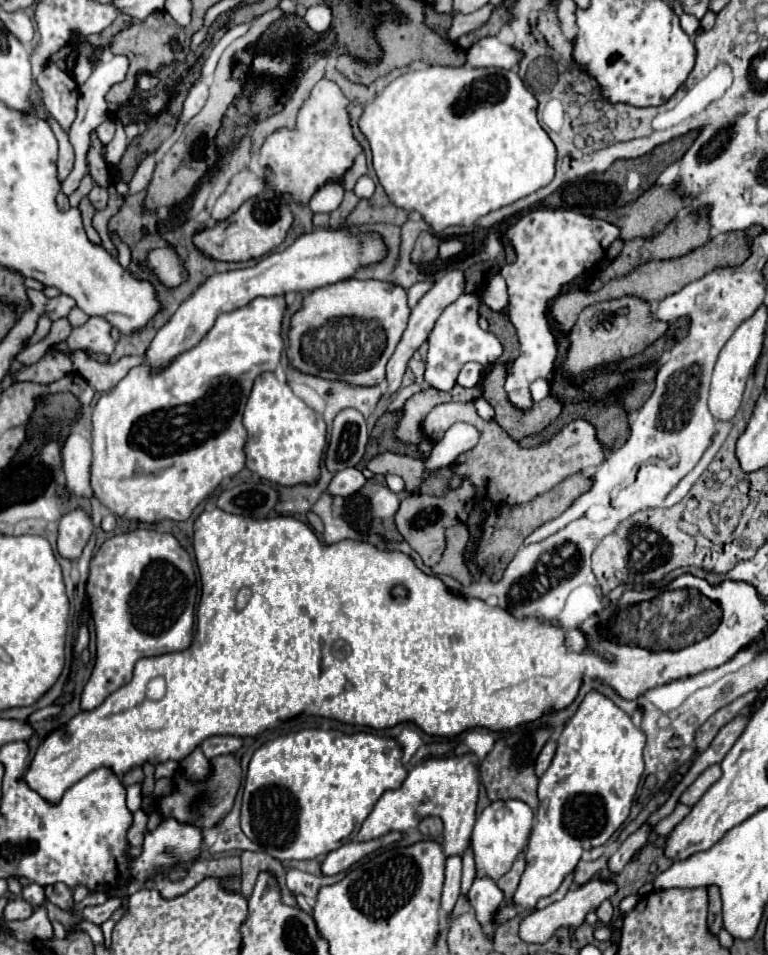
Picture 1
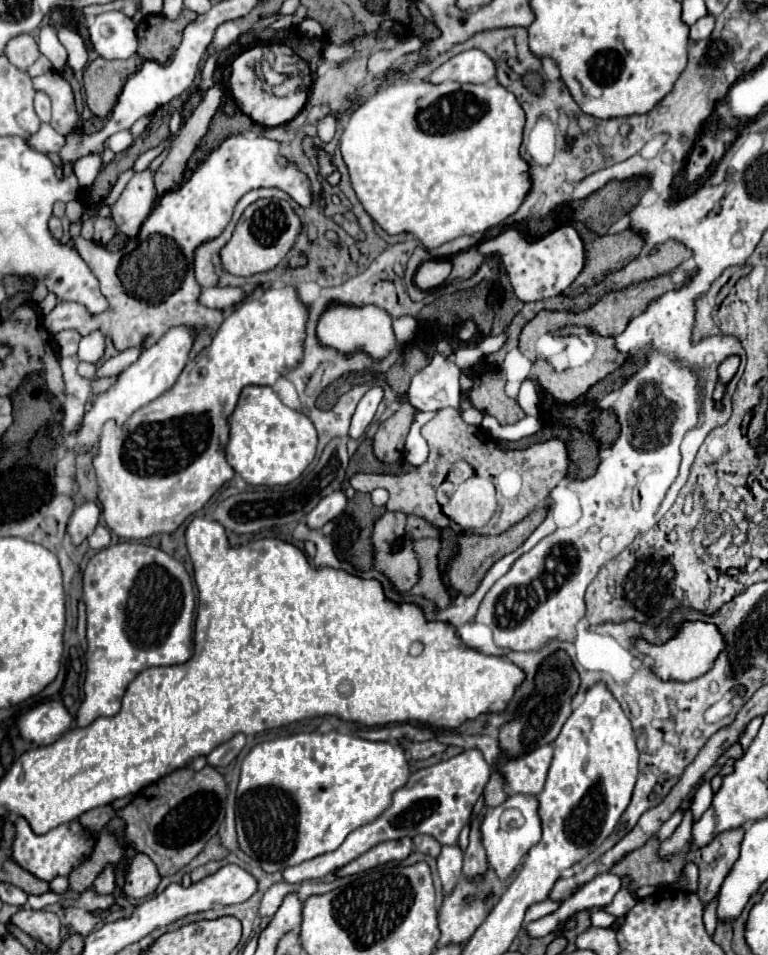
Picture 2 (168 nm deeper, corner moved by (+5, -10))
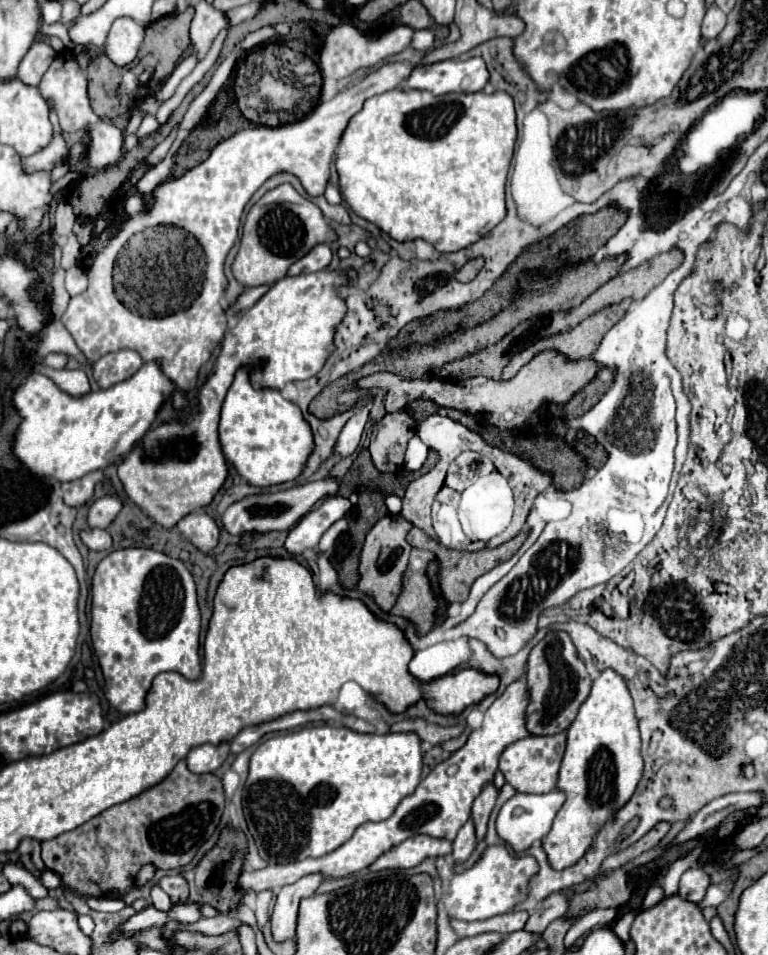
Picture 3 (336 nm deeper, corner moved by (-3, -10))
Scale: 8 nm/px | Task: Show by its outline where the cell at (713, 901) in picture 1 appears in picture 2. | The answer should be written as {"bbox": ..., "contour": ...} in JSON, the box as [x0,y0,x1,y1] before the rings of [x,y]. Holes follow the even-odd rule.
{"bbox":[686,827,744,905],"contour":[[[744,827],[724,831],[710,845],[688,851],[686,859],[694,861],[700,869],[700,887],[696,895],[704,905],[708,905],[718,895],[724,877],[738,859],[742,835],[744,835]]]}

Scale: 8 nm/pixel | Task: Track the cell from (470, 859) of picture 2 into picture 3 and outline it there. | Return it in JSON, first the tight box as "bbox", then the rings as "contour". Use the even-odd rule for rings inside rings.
{"bbox":[472,783,498,841],"contour":[[[486,783],[486,785],[482,787],[482,791],[480,791],[480,795],[474,799],[474,805],[472,805],[472,819],[474,819],[474,825],[476,825],[478,841],[484,839],[486,823],[488,823],[490,811],[494,809],[496,797],[498,797],[498,789],[494,787],[494,783]]]}

